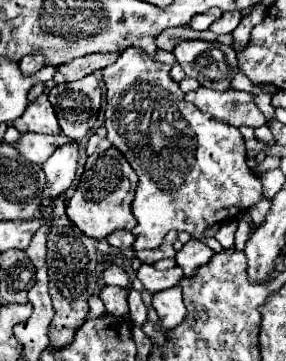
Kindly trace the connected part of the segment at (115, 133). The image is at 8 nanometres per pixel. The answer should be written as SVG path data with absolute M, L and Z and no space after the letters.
M140 48L122 50L120 58L104 68L102 78L108 88L106 102L106 128L108 140L126 156L128 164L134 168L138 176L136 198L132 202L132 214L136 218L136 228L132 234L136 236L132 250L158 248L164 236L170 230L188 232L194 240L204 242L214 252L220 252L222 246L206 236L206 228L220 224L224 220L232 220L240 212L246 212L250 206L262 200L262 184L256 174L252 174L246 164L246 148L244 138L238 128L228 126L224 122L214 120L208 112L200 112L194 104L186 104L184 92L178 82L170 78L170 66L152 60Z

